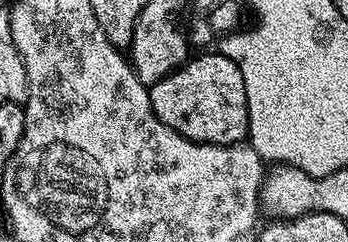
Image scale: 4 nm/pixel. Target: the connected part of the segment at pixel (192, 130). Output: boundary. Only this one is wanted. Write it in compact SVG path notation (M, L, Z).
M220 51L210 52L191 56L176 72L149 86L150 102L160 123L172 127L172 131L209 145L236 145L245 142L250 131L244 75L232 59Z

